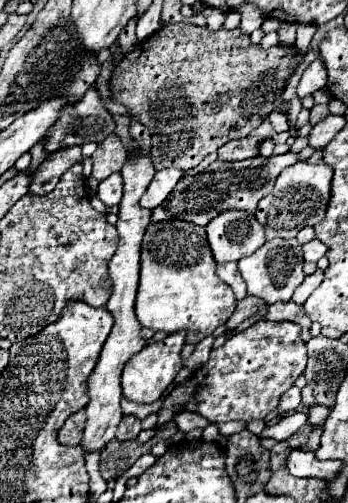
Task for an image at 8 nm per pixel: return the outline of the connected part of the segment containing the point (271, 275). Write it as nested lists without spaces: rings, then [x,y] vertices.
[[[271,239],[253,255],[243,257],[239,263],[239,271],[247,283],[247,293],[263,299],[267,305],[287,303],[291,301],[293,291],[303,283],[303,251],[297,239]]]

